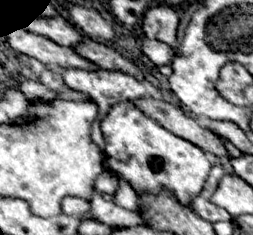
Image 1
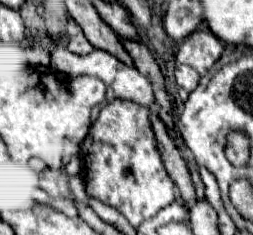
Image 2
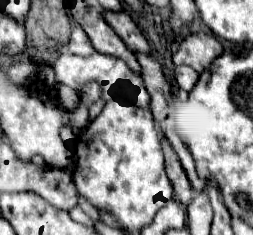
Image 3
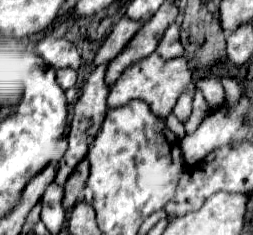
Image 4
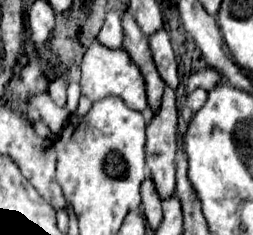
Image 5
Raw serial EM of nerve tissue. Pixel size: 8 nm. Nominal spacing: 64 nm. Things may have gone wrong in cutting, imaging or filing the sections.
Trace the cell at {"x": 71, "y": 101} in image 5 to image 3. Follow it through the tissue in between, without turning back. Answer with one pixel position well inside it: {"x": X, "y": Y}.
{"x": 68, "y": 98}

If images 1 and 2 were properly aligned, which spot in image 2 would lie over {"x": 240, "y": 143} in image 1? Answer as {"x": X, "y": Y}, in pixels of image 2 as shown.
{"x": 212, "y": 196}

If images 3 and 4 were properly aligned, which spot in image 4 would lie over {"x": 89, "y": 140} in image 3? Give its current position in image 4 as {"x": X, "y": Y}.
{"x": 163, "y": 140}

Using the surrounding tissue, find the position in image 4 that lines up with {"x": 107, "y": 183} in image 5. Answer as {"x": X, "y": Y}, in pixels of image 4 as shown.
{"x": 122, "y": 186}

